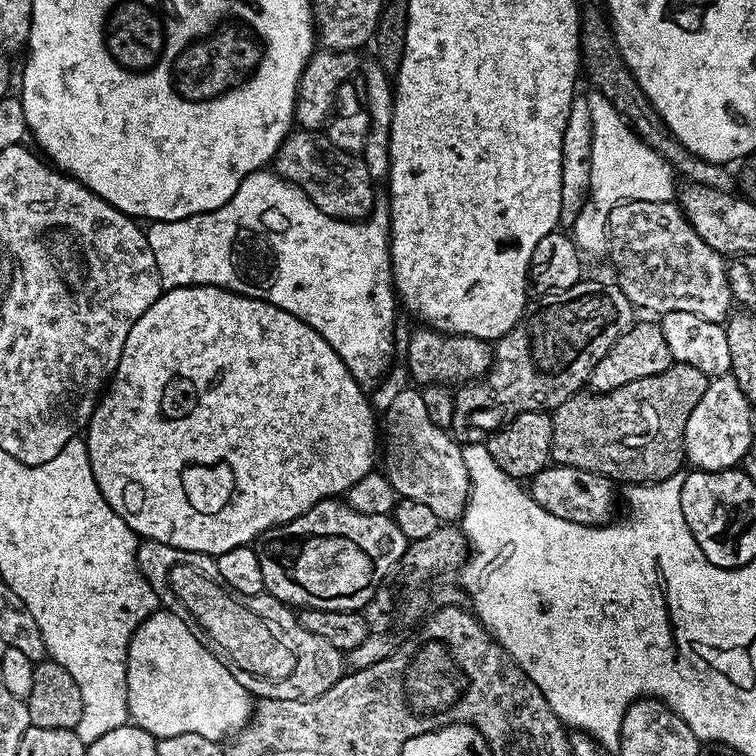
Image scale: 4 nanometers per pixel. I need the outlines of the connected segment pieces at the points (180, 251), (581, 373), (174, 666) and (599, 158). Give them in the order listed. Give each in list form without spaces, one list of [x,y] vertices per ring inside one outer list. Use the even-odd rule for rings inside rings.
[[[261,170],[250,173],[238,186],[238,190],[232,195],[230,202],[218,206],[218,210],[194,214],[190,218],[182,218],[181,220],[158,220],[149,223],[146,235],[150,242],[150,250],[154,250],[154,262],[158,262],[160,283],[165,289],[189,288],[195,284],[205,284],[215,288],[226,288],[229,292],[236,292],[240,296],[249,296],[270,302],[274,306],[294,314],[294,318],[302,318],[302,322],[306,322],[311,328],[318,330],[318,334],[322,334],[322,338],[326,338],[326,342],[330,342],[330,346],[334,346],[334,354],[338,354],[338,358],[342,358],[342,362],[346,362],[346,370],[350,370],[350,374],[354,374],[360,387],[372,390],[372,387],[387,374],[388,367],[392,364],[392,347],[396,344],[396,336],[392,333],[396,328],[396,308],[398,312],[398,297],[392,282],[392,255],[390,254],[392,220],[387,214],[378,215],[372,214],[359,222],[330,217],[329,214],[318,210],[318,206],[307,197],[307,194],[297,184],[288,183],[275,171]]]
[[[582,278],[577,284],[570,286],[570,290],[549,292],[548,295],[539,297],[525,311],[522,319],[505,336],[495,341],[492,367],[481,379],[463,385],[455,393],[456,409],[452,415],[450,429],[453,437],[461,445],[471,446],[487,441],[493,432],[510,423],[518,414],[551,413],[552,409],[562,406],[566,398],[570,398],[587,385],[594,366],[598,366],[598,362],[606,358],[606,350],[610,350],[610,346],[618,342],[620,335],[632,327],[632,312],[634,313],[634,306],[615,282],[603,284],[600,280]]]
[[[172,610],[152,612],[128,643],[126,694],[131,723],[157,738],[202,734],[223,741],[223,736],[231,737],[248,725],[253,697],[214,658],[193,625],[179,611],[168,611]]]
[[[589,91],[586,99],[592,122],[590,146],[590,186],[588,201],[582,206],[582,214],[574,222],[570,235],[585,257],[596,256],[608,246],[608,219],[610,210],[623,200],[672,200],[678,192],[677,173],[672,171],[653,148],[647,147],[632,130],[631,124],[620,111],[610,106],[601,92]]]

